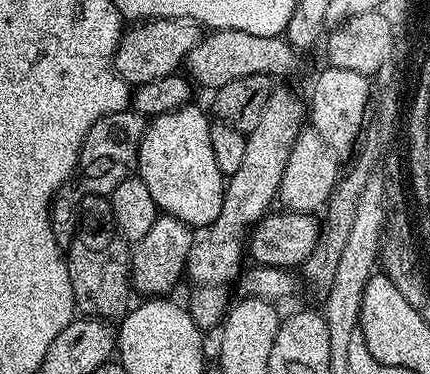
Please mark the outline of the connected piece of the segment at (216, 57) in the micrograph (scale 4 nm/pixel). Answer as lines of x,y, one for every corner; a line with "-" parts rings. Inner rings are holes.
216,29
208,32
206,35
208,37
200,36
196,40
193,49
189,51
185,62
185,69
188,69
186,72
196,86
204,85
209,91
216,91
221,87
225,87
233,79
257,75
258,73
268,74
272,78
278,79
282,73
287,72
295,65
296,50
292,49
290,43
282,36
262,37
261,35
249,35
249,31
237,31
236,29

